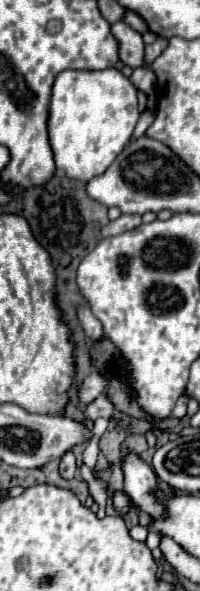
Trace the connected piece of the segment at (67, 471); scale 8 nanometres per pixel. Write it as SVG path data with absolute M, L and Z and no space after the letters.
M68 451L68 453L64 453L64 457L60 461L60 475L64 479L72 479L74 473L76 473L76 455L72 451Z

